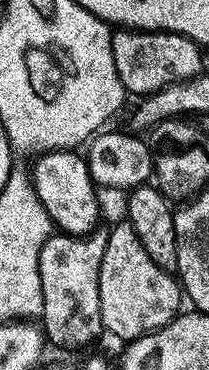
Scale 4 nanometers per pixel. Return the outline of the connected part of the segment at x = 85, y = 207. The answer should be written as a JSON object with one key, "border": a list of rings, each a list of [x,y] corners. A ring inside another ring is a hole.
{"border":[[[74,150],[41,153],[33,161],[34,184],[33,195],[40,198],[44,210],[50,216],[50,223],[55,229],[67,236],[89,236],[99,227],[98,193],[90,174],[87,157]]]}

